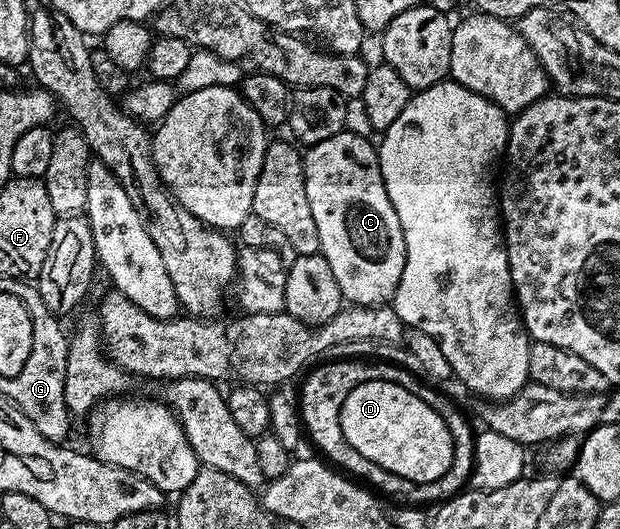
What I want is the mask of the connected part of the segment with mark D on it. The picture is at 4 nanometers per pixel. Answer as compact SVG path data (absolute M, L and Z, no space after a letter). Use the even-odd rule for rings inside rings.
M369 381L357 385L341 405L341 433L361 457L377 464L384 473L430 485L448 469L454 455L454 439L445 421L418 395L400 384Z

